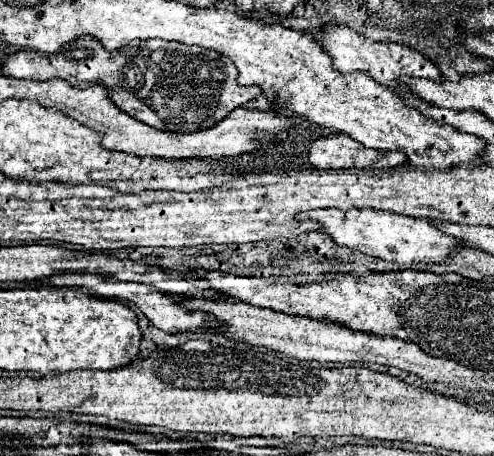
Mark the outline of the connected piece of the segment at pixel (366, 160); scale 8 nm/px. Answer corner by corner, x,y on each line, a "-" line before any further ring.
345,134
321,136
311,142
309,162
319,170
335,168
391,168
407,160
403,152
371,150

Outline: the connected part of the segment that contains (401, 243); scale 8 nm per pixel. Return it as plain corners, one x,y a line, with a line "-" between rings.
325,208
325,210
309,210
301,212
297,220
317,220
321,226
321,232
325,232
335,244
357,248
363,254
383,258
397,264
419,264
419,262
443,262
451,250
457,246
463,246
461,240
443,234
435,226
431,226
429,220
423,218
411,218
403,214
393,212
375,212
375,210
337,210
337,208

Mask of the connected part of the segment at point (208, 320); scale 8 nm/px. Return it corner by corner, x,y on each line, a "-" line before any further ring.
149,288
149,292
141,296
127,294
127,296
113,296
111,300
121,300
123,304
143,308
143,314
151,320
151,324
165,332
185,332
189,328
209,330
211,326
215,326
215,320
209,314
189,312
183,306
175,304
169,294
163,294
155,288

